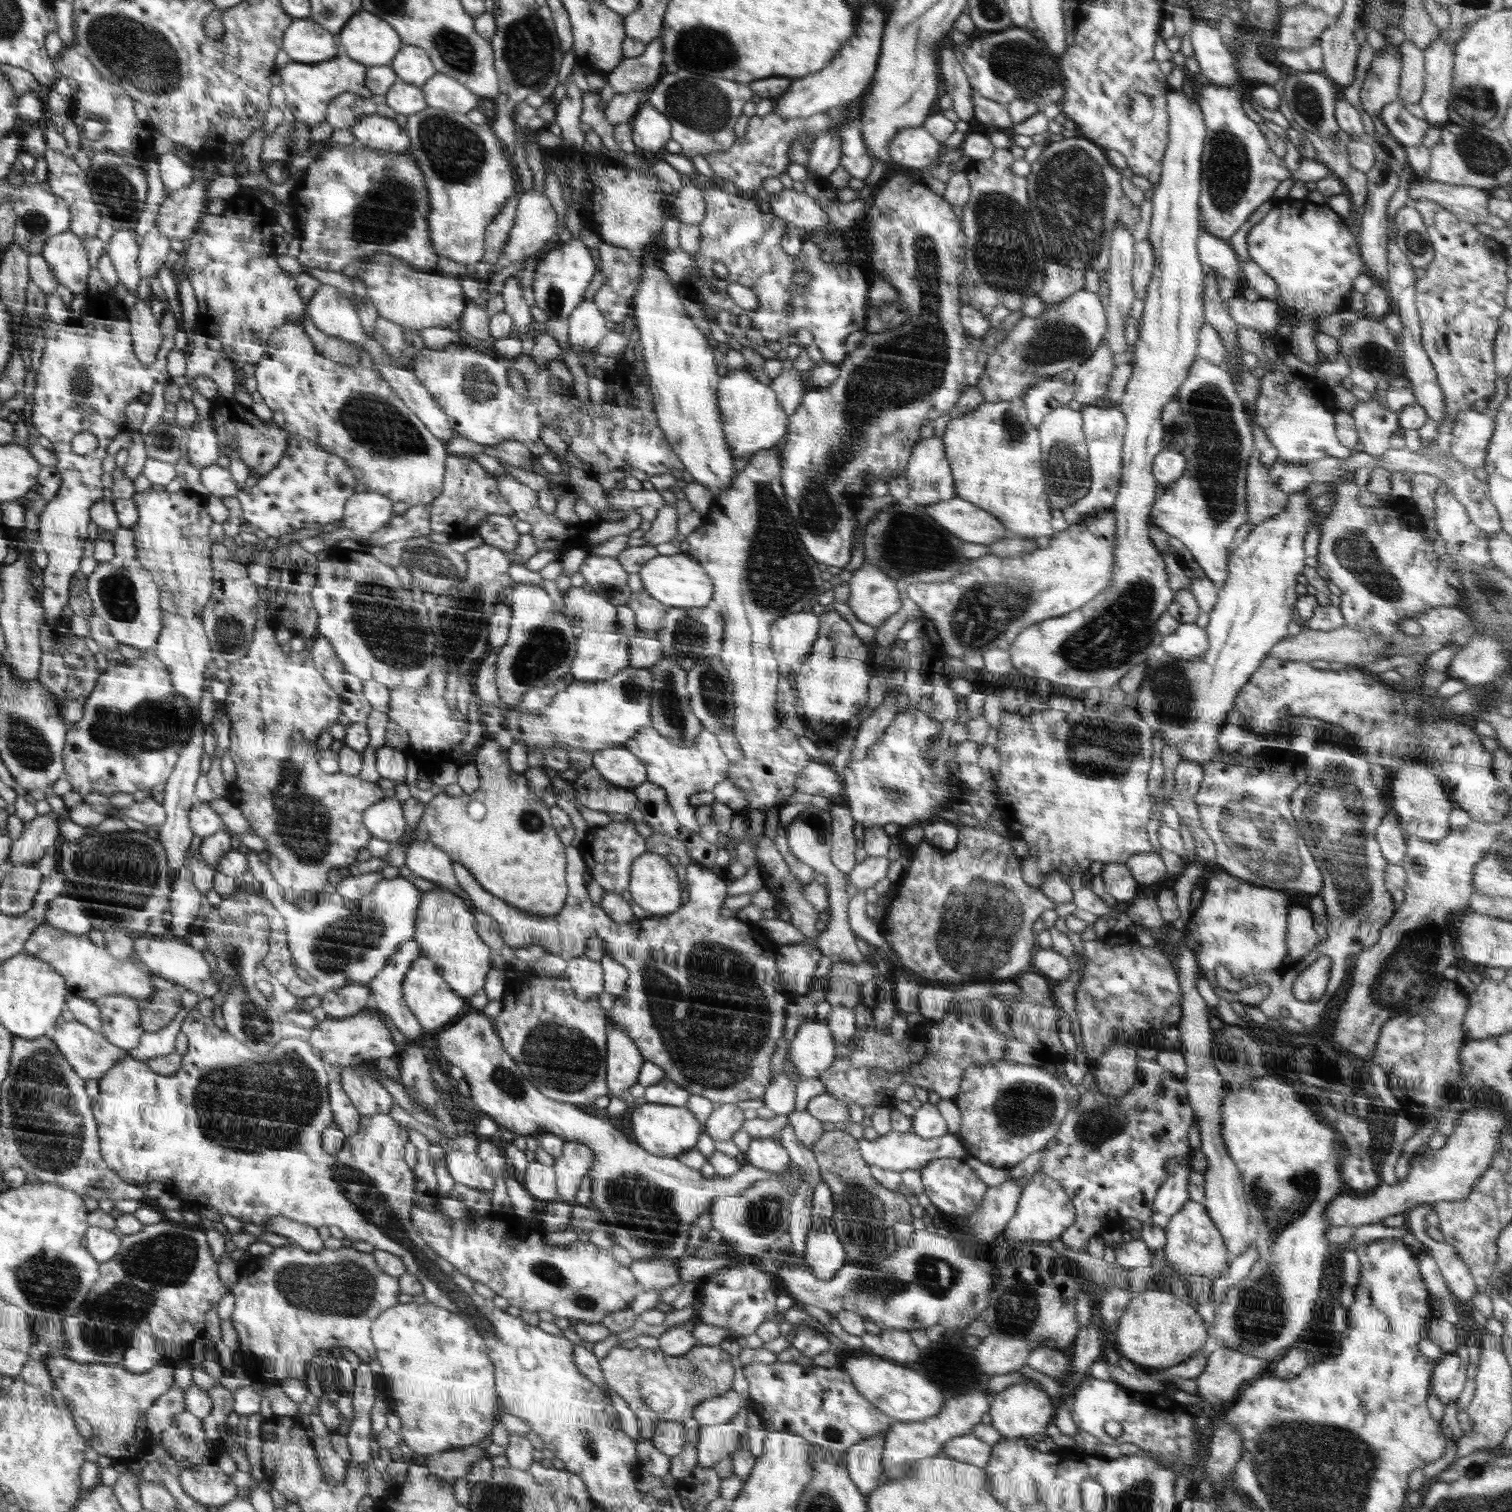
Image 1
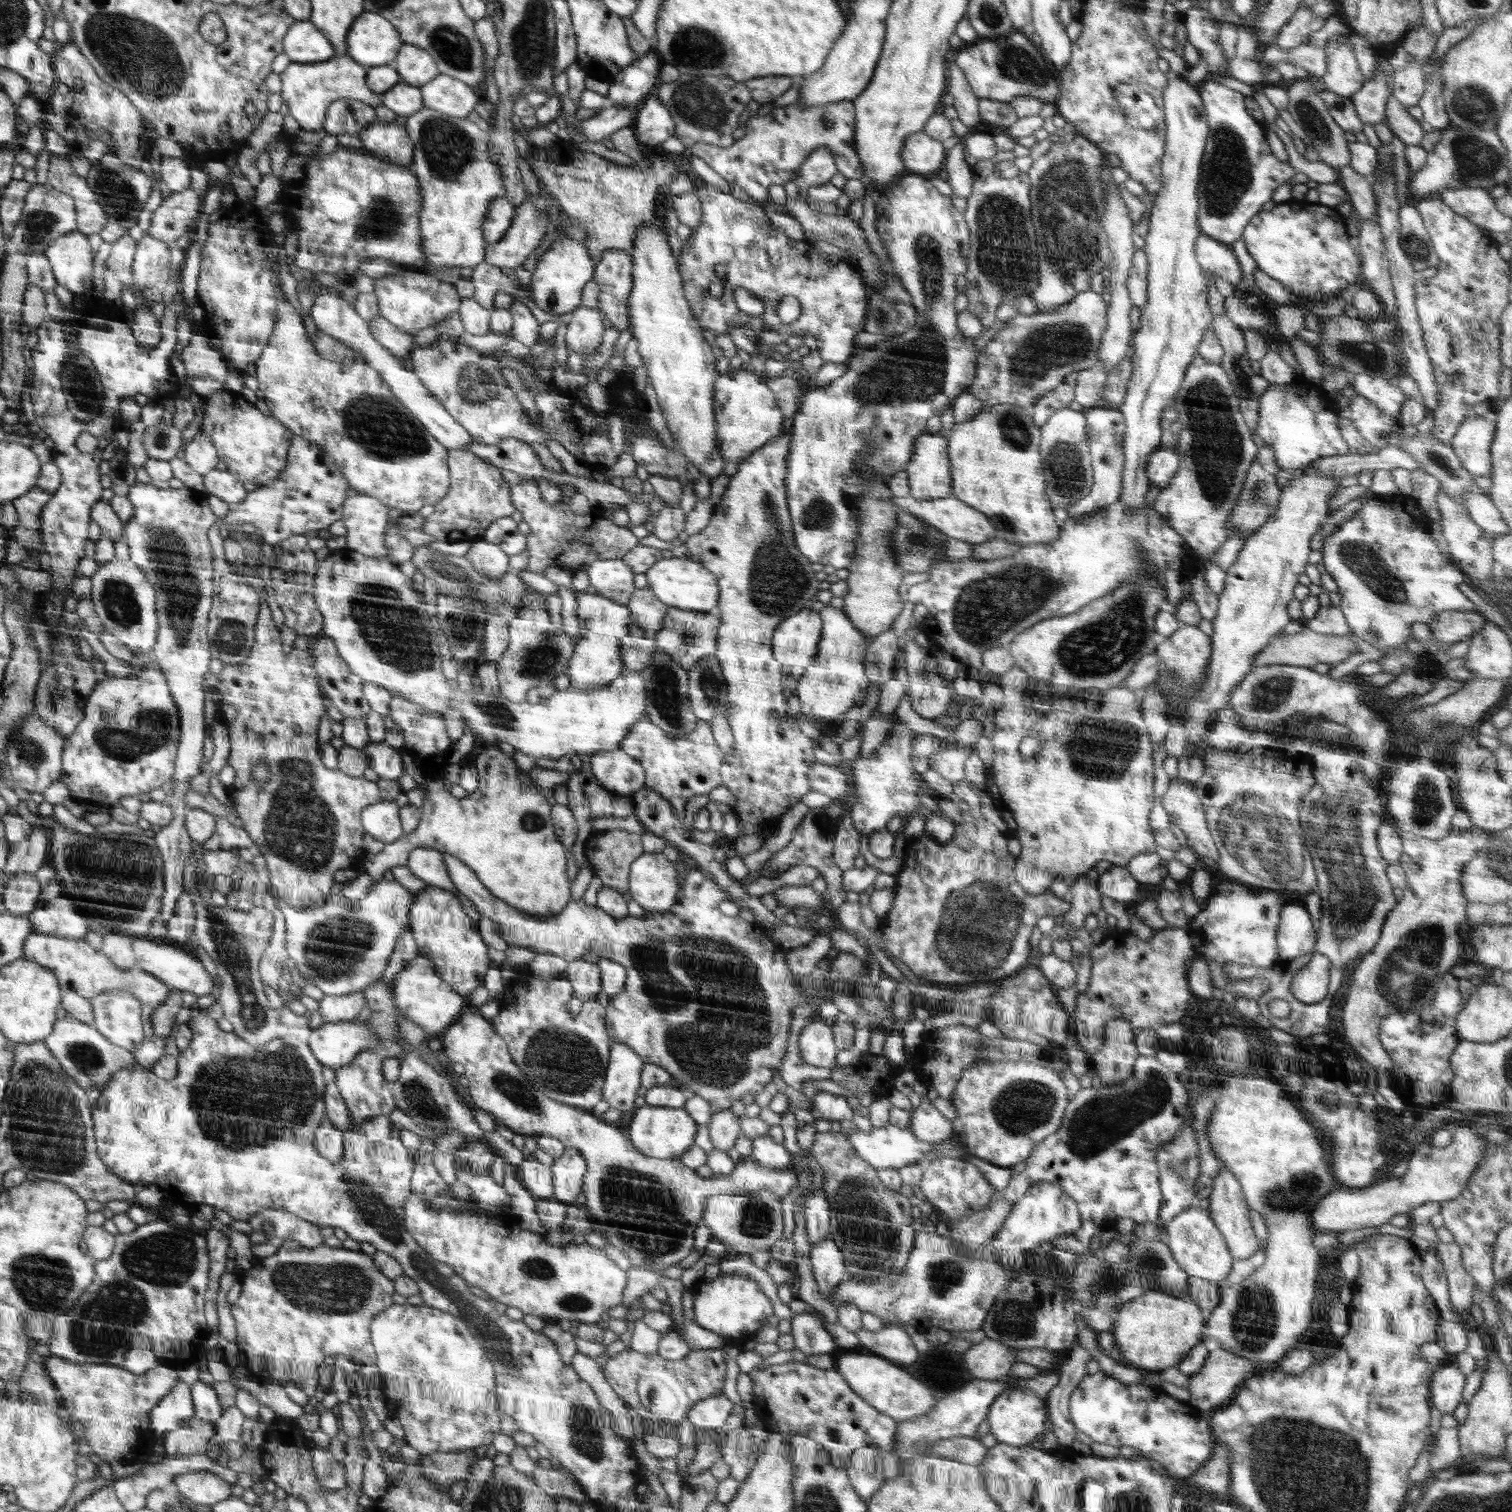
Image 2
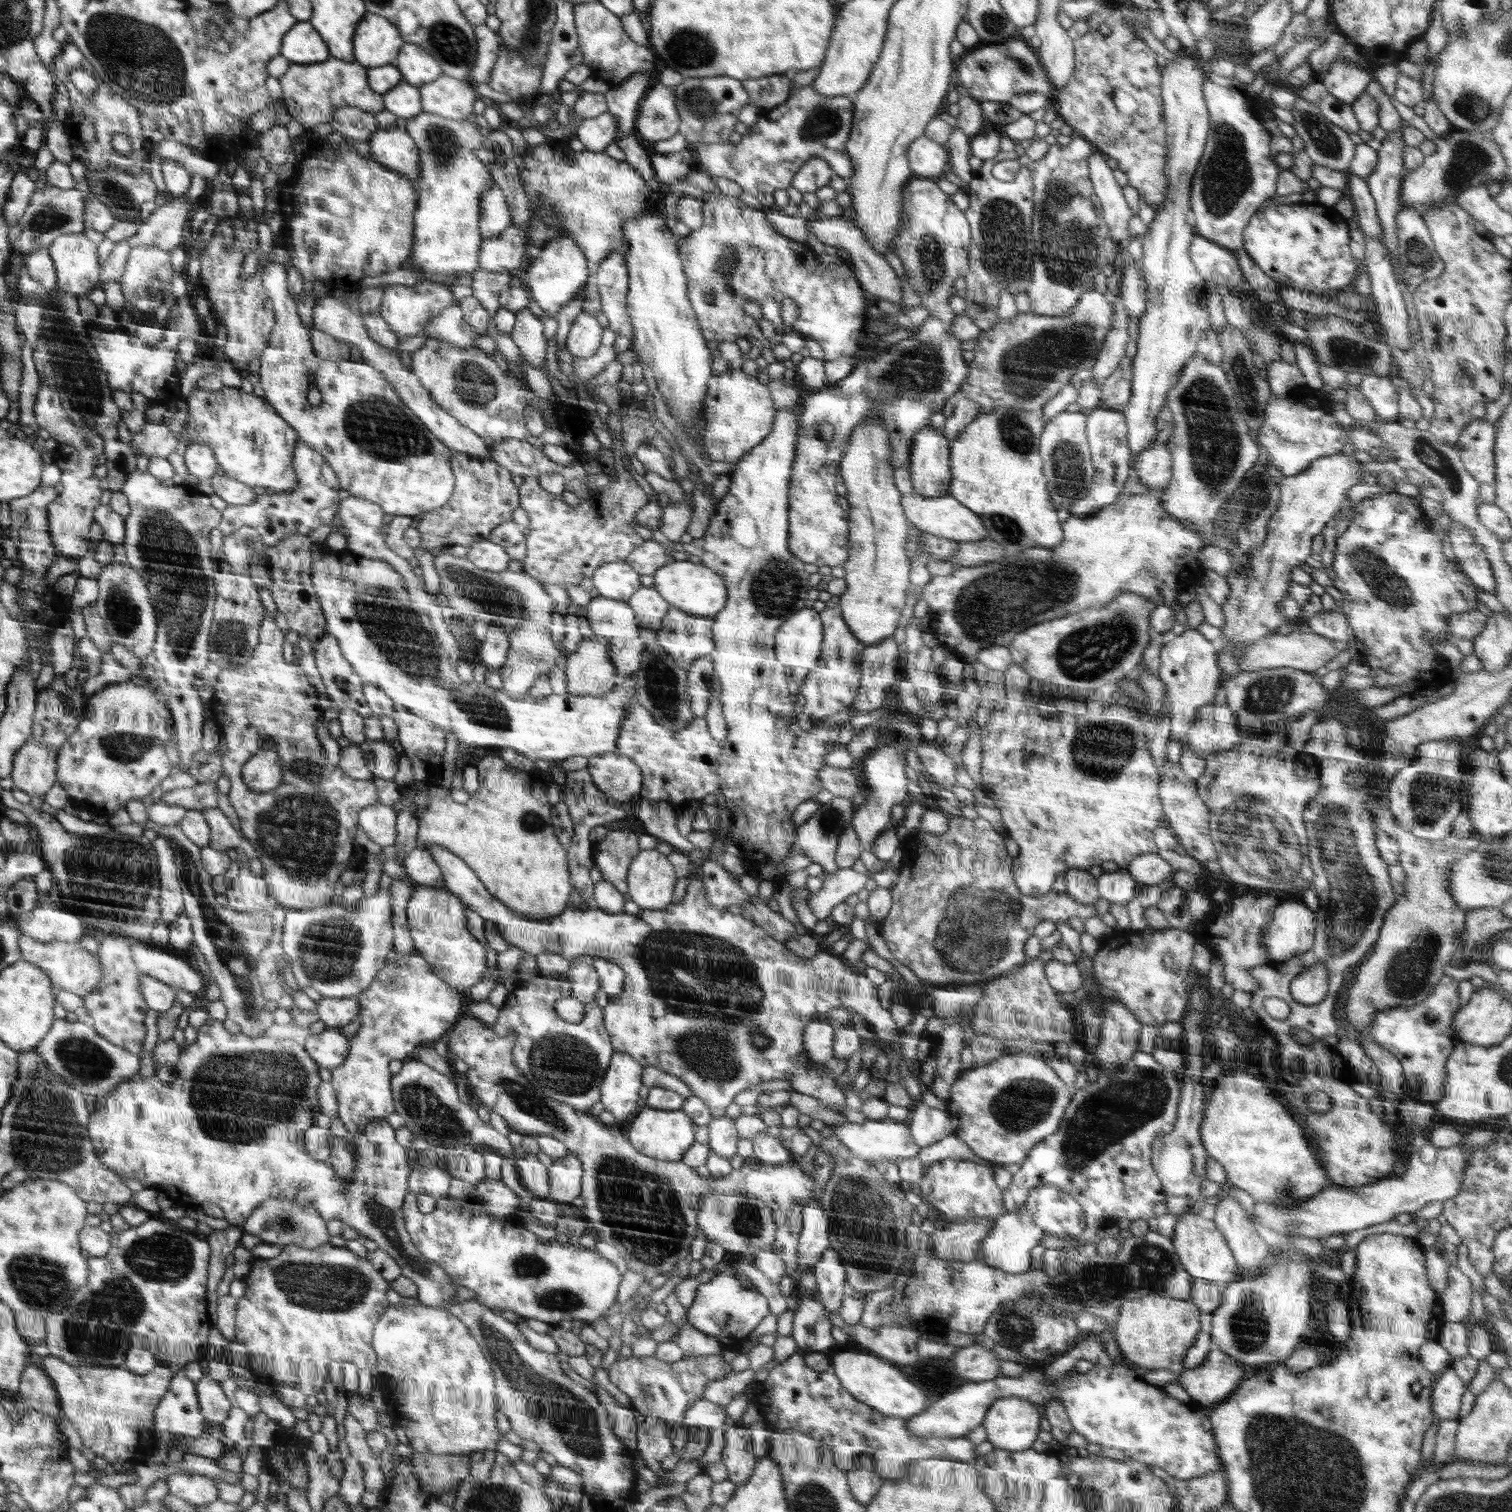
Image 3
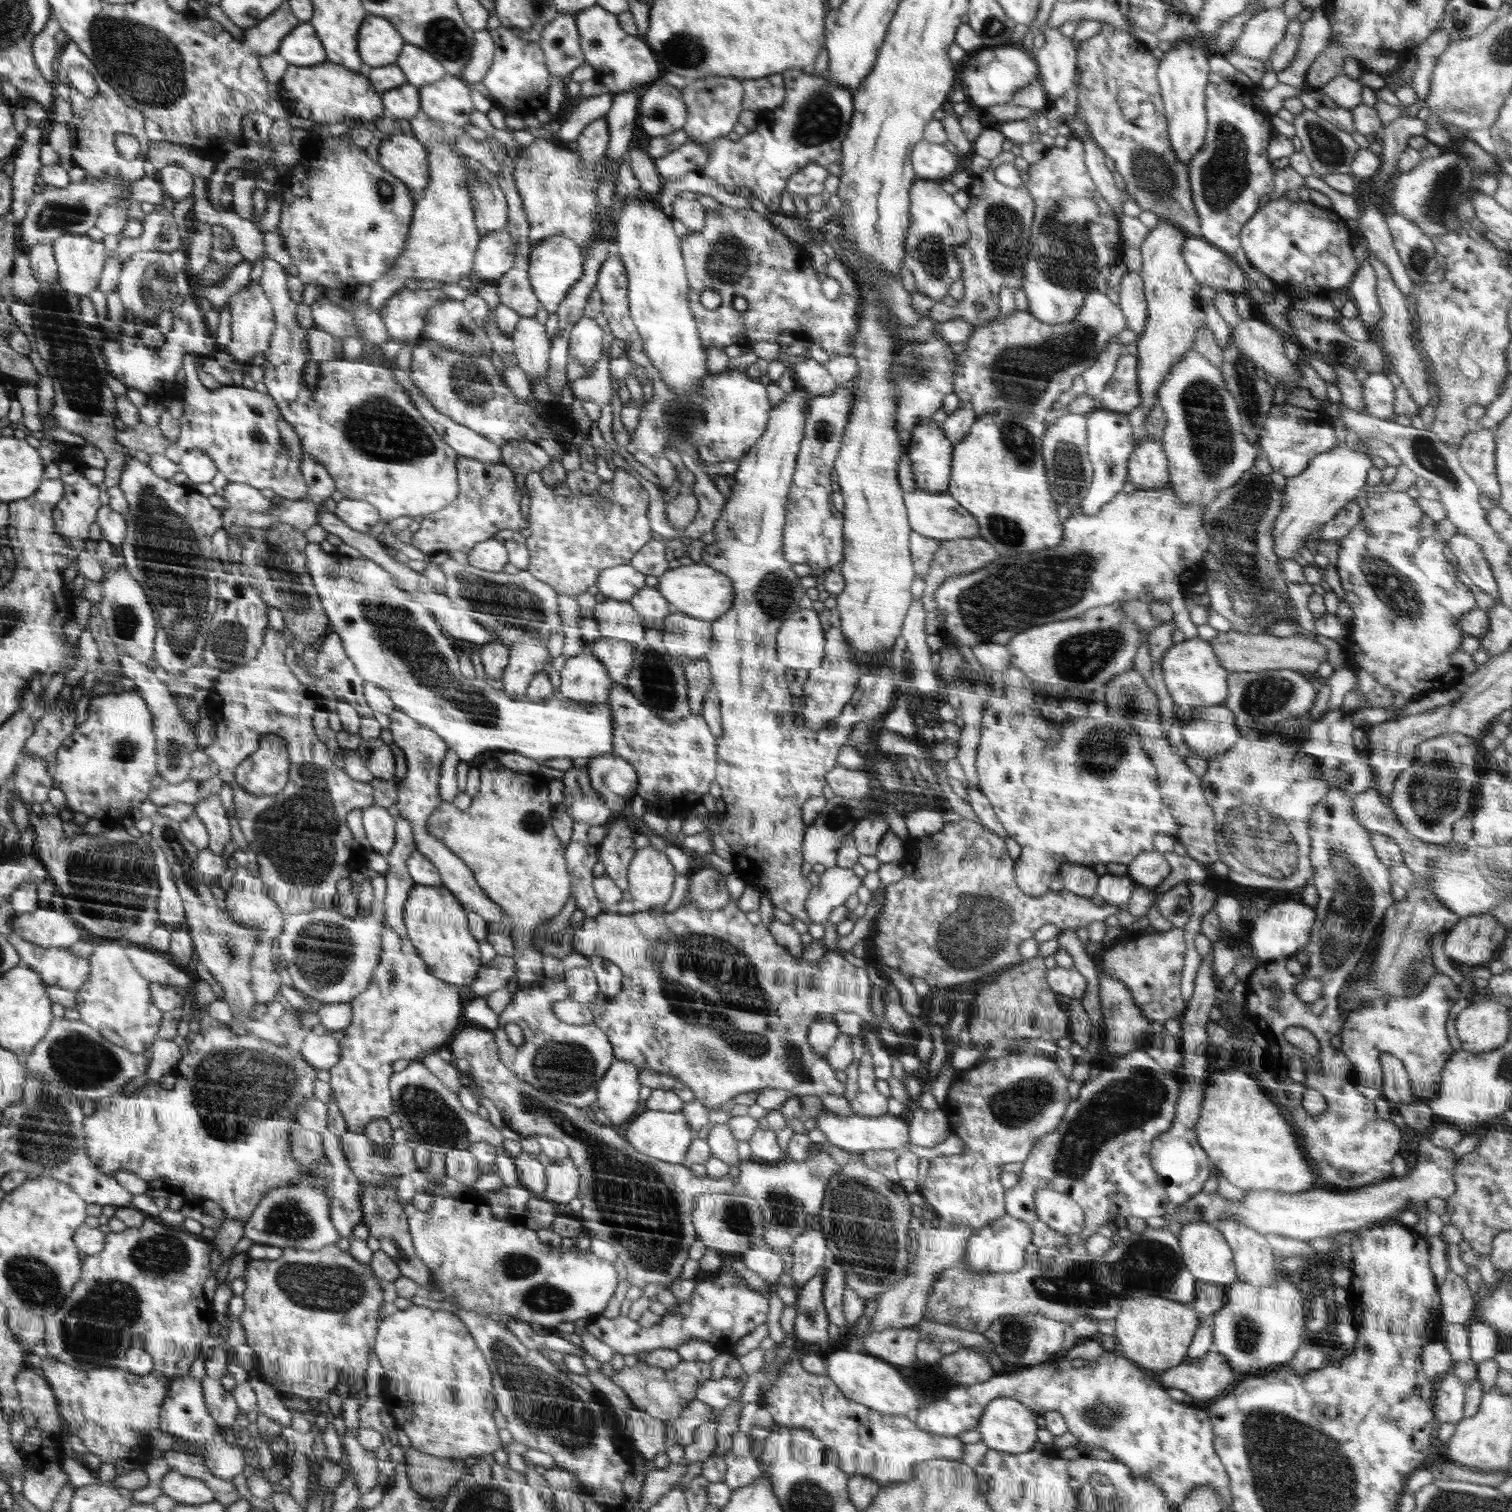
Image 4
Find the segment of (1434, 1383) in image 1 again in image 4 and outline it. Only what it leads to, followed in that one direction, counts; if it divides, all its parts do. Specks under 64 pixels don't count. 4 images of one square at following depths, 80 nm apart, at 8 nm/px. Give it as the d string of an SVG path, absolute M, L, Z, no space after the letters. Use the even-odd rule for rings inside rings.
M1448 1372L1438 1390L1434 1390L1432 1412L1437 1420L1457 1423L1464 1418L1465 1385L1455 1374Z

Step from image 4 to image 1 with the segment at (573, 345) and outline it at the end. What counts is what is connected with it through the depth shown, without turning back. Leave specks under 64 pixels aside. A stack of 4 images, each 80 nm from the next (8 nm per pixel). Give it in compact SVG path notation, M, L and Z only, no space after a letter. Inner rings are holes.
M593 301L582 302L565 322L568 323L569 342L584 352L594 350L609 332L606 318Z

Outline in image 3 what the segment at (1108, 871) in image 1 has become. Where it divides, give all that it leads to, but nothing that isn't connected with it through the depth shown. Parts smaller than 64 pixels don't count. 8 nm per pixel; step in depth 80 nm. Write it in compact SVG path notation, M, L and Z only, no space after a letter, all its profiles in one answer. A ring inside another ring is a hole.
M1125 869L1110 874L1102 874L1097 880L1097 891L1109 902L1126 904L1136 893L1137 882Z

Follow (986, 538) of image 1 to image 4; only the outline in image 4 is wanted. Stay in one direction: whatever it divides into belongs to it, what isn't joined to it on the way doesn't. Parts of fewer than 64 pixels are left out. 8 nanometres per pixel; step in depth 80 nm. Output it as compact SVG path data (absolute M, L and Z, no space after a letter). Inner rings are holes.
M916 489L903 495L903 501L907 510L908 522L913 532L918 532L926 538L940 540L951 540L956 538L979 537L979 524L975 516L959 505L954 497L946 493L930 494L929 491Z

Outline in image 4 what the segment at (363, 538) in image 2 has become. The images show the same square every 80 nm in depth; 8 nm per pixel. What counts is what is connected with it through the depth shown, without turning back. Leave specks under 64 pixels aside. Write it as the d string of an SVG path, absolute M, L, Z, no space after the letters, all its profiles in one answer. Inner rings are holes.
M346 497L336 502L334 514L341 518L349 528L364 534L368 534L381 519L376 507L369 502Z

